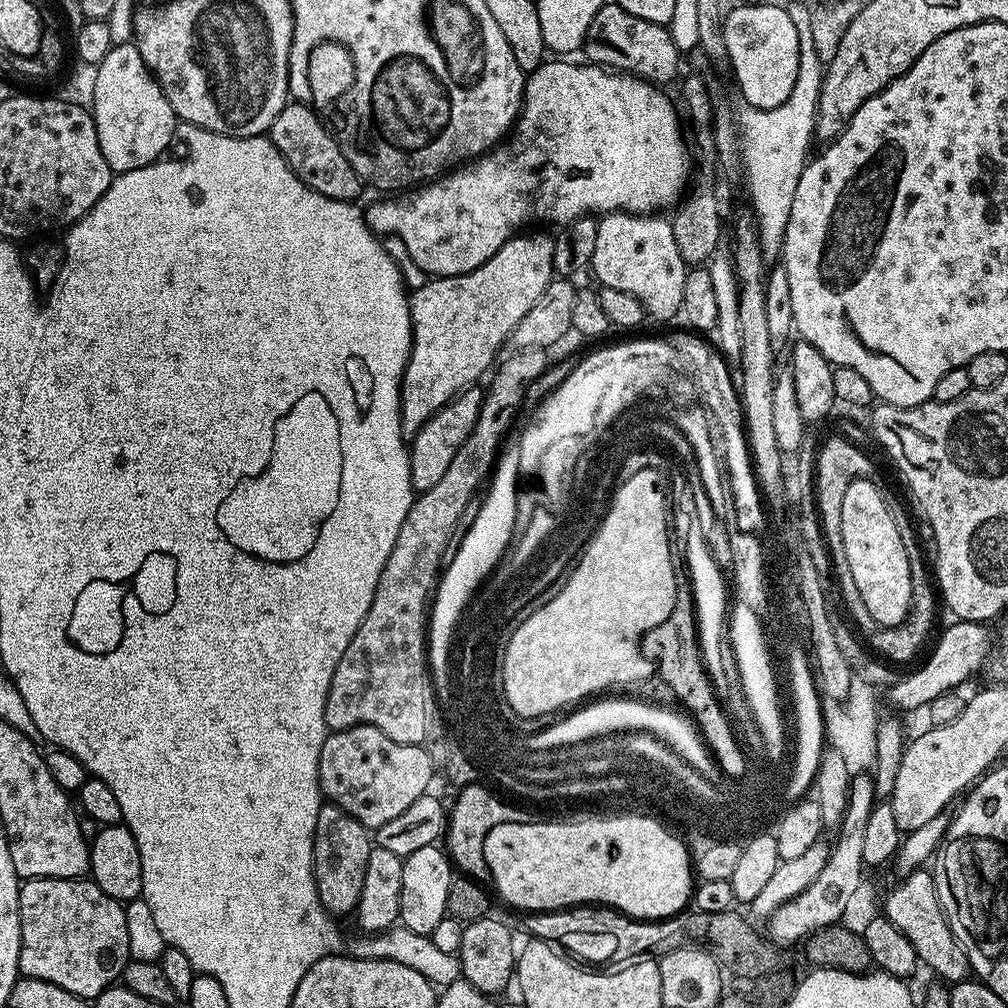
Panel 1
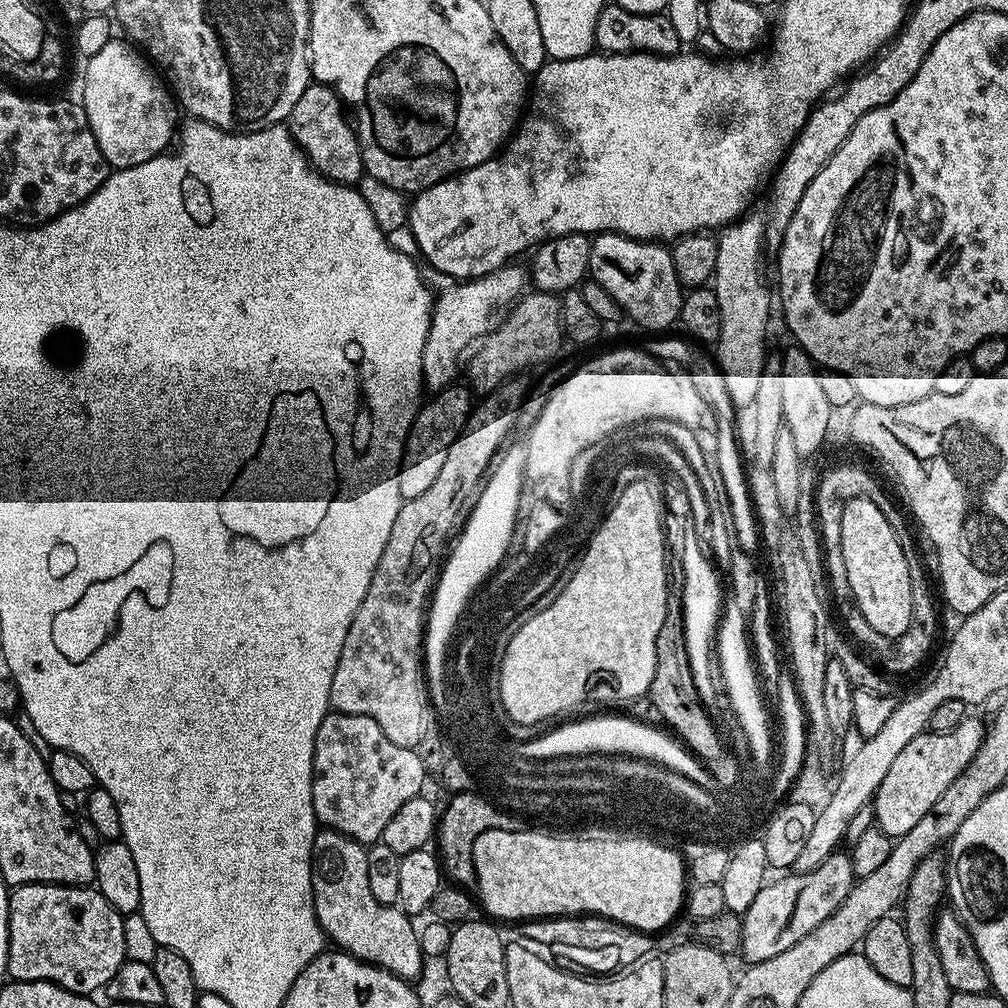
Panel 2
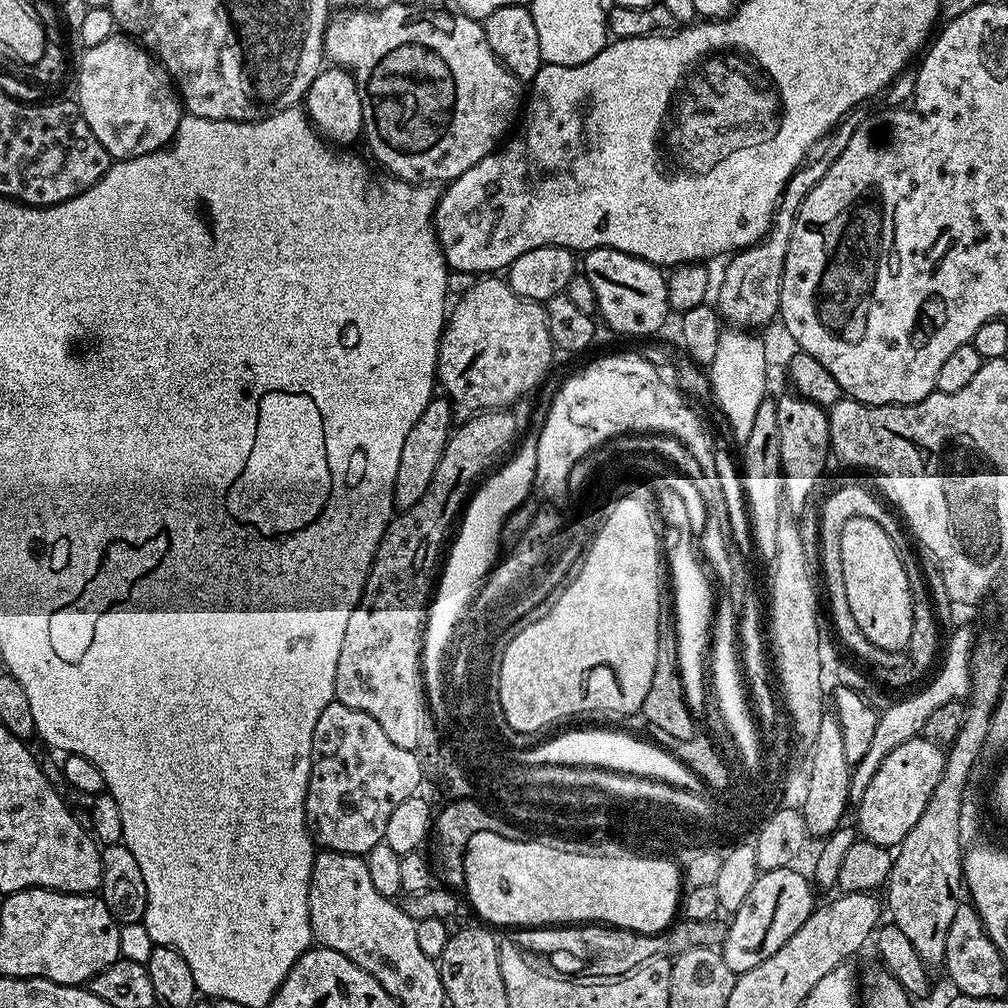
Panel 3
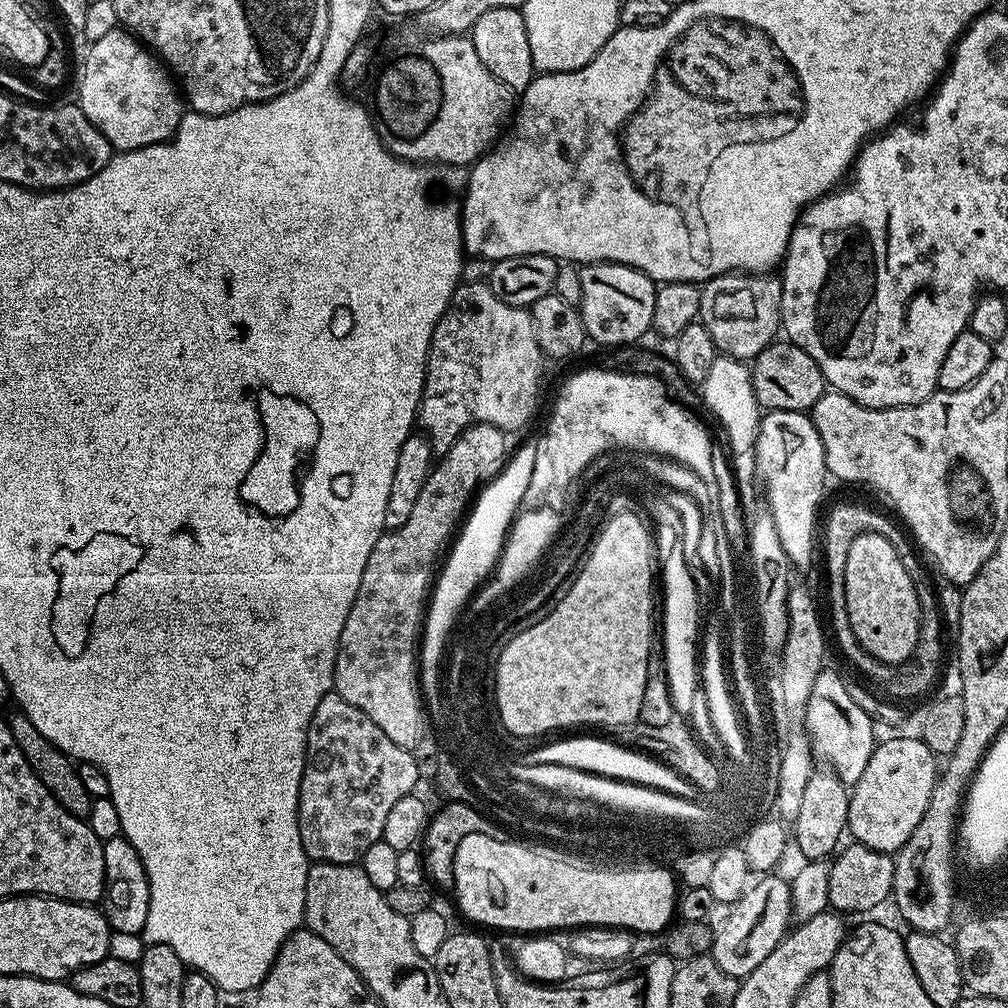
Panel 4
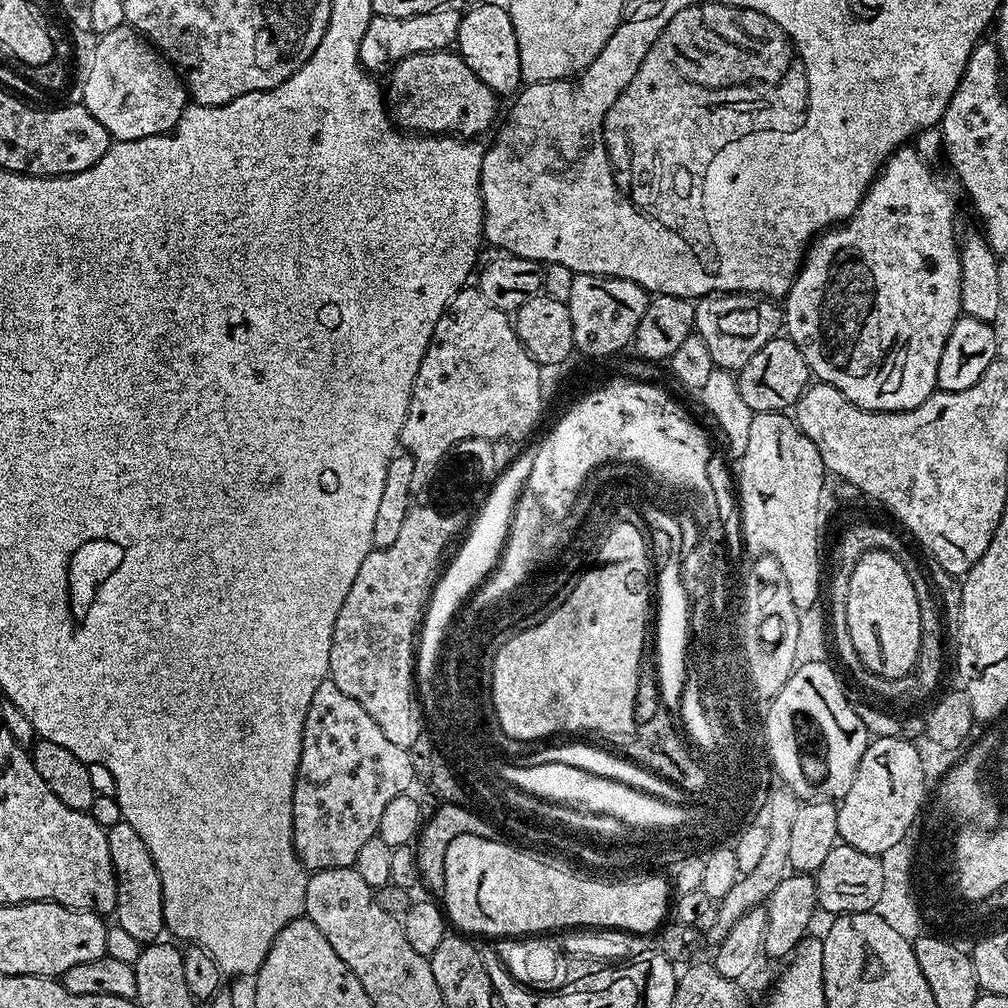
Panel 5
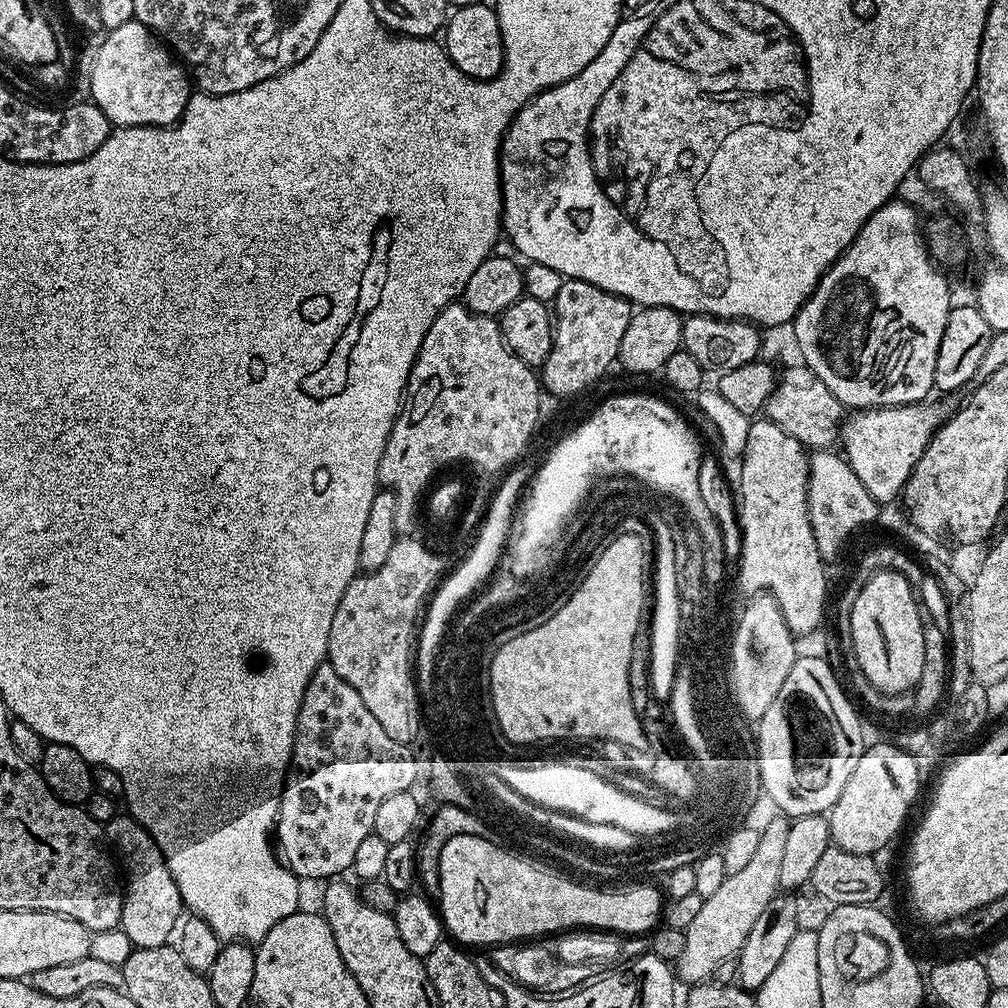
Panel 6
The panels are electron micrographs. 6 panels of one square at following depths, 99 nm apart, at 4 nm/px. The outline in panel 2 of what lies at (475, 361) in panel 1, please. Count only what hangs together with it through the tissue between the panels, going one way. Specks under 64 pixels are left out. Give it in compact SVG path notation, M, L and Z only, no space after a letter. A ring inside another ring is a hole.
M509 262L496 272L479 276L477 280L458 282L452 290L441 292L435 297L430 330L426 334L426 346L422 350L422 384L425 389L439 390L453 383L456 359L464 351L469 351L468 343L487 336L497 319L496 311L504 307L507 309L520 299L525 291L526 272L518 265L519 263Z

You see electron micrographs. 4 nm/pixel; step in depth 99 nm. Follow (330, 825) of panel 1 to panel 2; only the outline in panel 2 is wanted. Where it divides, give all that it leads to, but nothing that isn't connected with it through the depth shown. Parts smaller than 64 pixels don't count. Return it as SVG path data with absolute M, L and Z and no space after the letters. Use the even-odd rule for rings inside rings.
M332 828L317 831L312 847L312 893L314 910L325 937L337 949L385 968L390 974L416 982L426 957L420 949L420 933L413 917L403 908L380 904L370 890L370 866L366 866L368 848Z

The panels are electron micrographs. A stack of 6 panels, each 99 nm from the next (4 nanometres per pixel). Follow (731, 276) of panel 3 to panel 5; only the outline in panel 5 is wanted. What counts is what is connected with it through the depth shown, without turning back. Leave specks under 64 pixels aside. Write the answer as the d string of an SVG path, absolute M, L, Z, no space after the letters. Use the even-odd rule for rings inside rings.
M726 292L715 296L702 296L695 301L695 335L702 338L710 350L710 358L717 368L739 370L766 346L777 339L782 328L782 312L777 301L747 292Z

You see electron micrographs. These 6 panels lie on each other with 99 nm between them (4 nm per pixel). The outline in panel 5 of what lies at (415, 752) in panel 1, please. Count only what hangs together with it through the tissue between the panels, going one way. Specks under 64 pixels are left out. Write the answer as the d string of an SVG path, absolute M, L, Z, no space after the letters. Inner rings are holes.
M331 678L322 682L318 690L314 690L314 698L310 702L310 710L306 710L306 722L302 730L302 754L296 767L296 781L294 782L294 798L292 799L292 845L296 851L296 857L304 863L305 869L315 870L317 868L351 868L358 858L358 850L362 850L365 842L370 842L370 838L377 836L378 822L382 819L382 813L386 810L387 804L393 799L404 795L407 786L410 785L414 777L412 771L409 749L397 746L395 742L390 742L386 734L382 734L382 726L350 698L350 694L342 694L338 686L334 686Z

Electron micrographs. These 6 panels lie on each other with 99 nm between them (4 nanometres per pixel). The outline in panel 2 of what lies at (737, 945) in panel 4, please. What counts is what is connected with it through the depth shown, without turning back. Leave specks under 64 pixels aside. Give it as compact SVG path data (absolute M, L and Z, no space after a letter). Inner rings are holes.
M842 850L833 852L812 872L790 872L781 876L784 877L765 883L757 897L754 898L754 903L742 917L743 938L740 954L741 957L746 958L747 963L757 964L760 961L774 958L775 955L782 954L783 950L788 950L795 942L801 941L806 934L810 934L815 926L821 925L846 900L847 894L850 894L856 881L851 855Z

